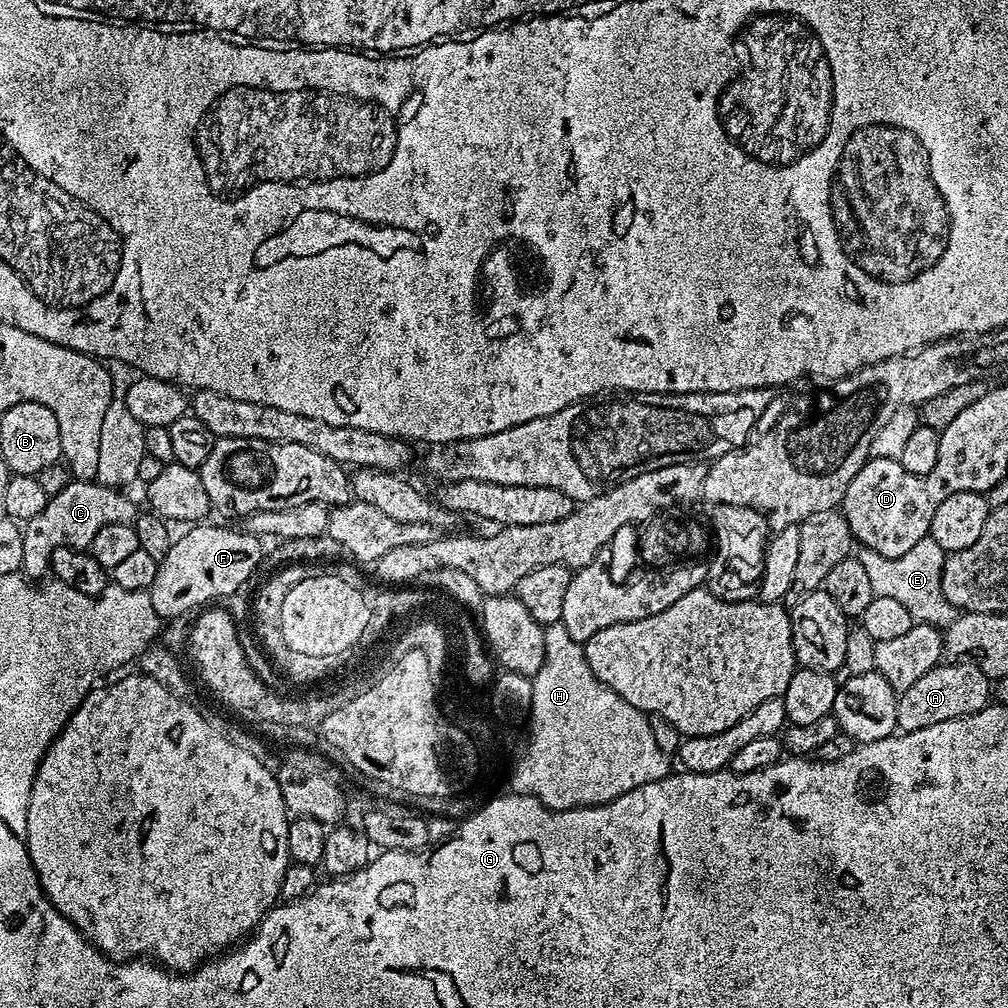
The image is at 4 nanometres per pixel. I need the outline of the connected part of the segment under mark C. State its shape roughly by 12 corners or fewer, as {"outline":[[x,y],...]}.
{"outline":[[73,479],[23,525],[22,568],[91,549],[102,526],[135,521],[123,491]]}

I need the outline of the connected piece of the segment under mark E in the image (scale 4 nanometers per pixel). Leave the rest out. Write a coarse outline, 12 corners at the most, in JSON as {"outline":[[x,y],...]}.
{"outline":[[926,538],[898,558],[860,548],[874,596],[943,630],[945,555]]}

